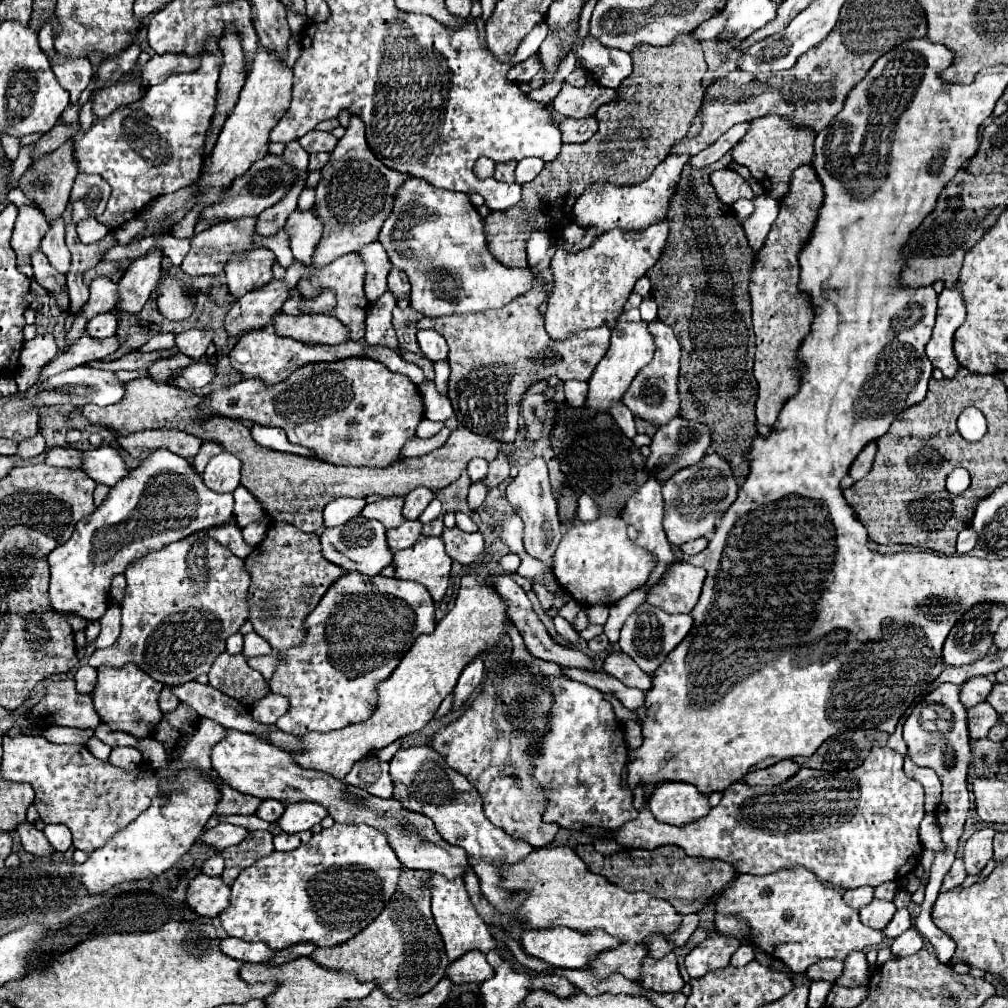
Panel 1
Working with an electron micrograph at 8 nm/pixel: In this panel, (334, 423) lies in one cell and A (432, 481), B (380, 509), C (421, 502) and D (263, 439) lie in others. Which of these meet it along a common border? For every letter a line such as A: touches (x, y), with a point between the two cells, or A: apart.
A: touches (354, 465)
B: apart
C: apart
D: touches (286, 436)

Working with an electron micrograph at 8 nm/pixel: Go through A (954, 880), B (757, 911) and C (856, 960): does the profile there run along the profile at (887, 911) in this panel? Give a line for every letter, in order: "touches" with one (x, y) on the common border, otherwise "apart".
A: apart
B: touches (867, 924)
C: apart

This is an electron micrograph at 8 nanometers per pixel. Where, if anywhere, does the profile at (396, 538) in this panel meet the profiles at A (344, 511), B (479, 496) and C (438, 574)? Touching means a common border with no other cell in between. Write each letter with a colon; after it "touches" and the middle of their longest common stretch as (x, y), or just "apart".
A: apart
B: apart
C: touches (408, 547)

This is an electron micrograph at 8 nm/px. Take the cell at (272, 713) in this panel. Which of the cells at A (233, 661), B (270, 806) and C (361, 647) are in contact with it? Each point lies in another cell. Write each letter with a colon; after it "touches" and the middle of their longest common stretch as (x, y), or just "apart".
A: touches (260, 699)
B: apart
C: touches (288, 704)

